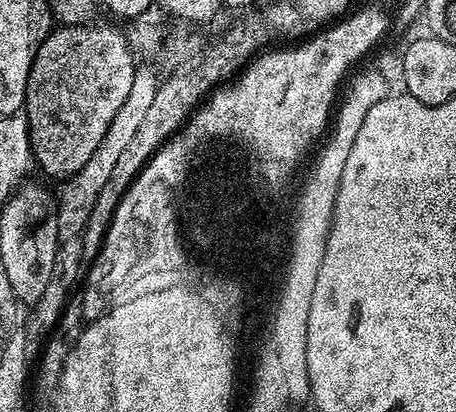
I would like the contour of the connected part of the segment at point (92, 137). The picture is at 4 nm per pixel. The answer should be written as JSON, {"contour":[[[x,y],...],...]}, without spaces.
{"contour":[[[98,23],[55,27],[44,38],[40,50],[36,50],[36,58],[28,74],[24,115],[30,128],[30,145],[35,165],[39,169],[42,167],[50,176],[70,177],[88,162],[132,87],[136,56],[129,39],[116,29]]]}

